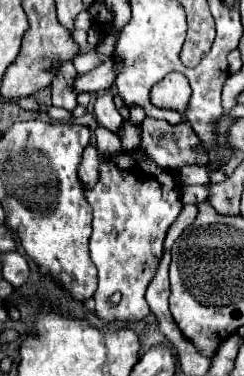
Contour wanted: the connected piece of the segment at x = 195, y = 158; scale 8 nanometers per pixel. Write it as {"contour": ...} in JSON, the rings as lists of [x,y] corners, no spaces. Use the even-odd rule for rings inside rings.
{"contour":[[[145,118],[141,130],[141,150],[155,158],[161,168],[183,168],[191,164],[207,166],[210,162],[189,122],[173,126],[165,120]]]}

